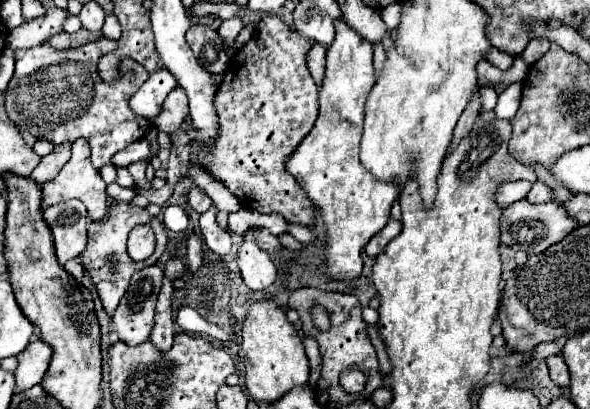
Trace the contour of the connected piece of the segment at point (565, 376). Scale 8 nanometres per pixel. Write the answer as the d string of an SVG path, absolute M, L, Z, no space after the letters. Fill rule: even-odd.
M550 356L550 358L546 358L546 364L550 368L552 382L566 388L570 384L570 372L568 372L568 366L566 366L564 358L562 356Z

